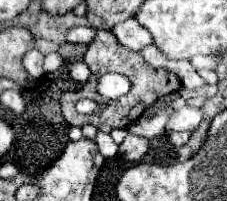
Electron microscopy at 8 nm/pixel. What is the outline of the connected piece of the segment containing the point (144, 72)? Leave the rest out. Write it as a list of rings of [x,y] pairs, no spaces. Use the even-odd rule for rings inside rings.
[[[98,31],[98,33],[96,33],[94,41],[88,43],[88,51],[86,51],[86,55],[84,55],[84,63],[86,63],[86,65],[90,67],[90,71],[92,71],[88,83],[86,83],[82,89],[78,89],[78,91],[72,91],[72,93],[62,95],[62,115],[64,115],[64,119],[66,119],[70,125],[76,125],[76,127],[94,125],[94,127],[96,127],[98,131],[102,131],[102,133],[110,133],[110,131],[116,129],[116,127],[128,127],[130,121],[136,121],[138,117],[142,117],[144,109],[148,109],[150,103],[154,103],[154,101],[158,101],[160,97],[170,95],[170,93],[174,93],[174,91],[180,89],[180,77],[178,77],[176,73],[172,73],[170,69],[154,69],[154,67],[150,67],[148,63],[144,63],[138,53],[128,51],[128,49],[122,49],[122,47],[116,43],[112,31]],[[102,73],[122,73],[124,77],[128,77],[130,83],[132,83],[128,95],[124,95],[124,97],[116,99],[116,101],[106,101],[106,103],[104,103],[104,109],[102,109],[98,115],[96,115],[96,113],[94,113],[94,115],[80,115],[80,113],[76,113],[76,107],[74,107],[74,105],[76,105],[78,99],[88,97],[88,99],[94,99],[94,101],[96,101],[96,83],[98,83],[98,77],[100,77]]]

